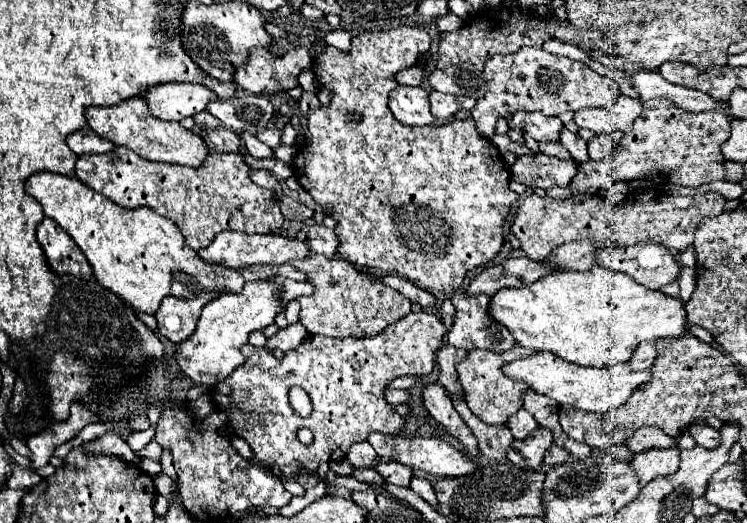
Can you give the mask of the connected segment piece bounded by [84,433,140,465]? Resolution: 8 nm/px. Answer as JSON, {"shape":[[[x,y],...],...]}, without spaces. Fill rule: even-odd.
{"shape":[[[106,433],[86,445],[86,453],[106,453],[108,457],[122,457],[124,461],[130,461],[130,465],[140,465],[140,459],[134,455],[134,451],[128,447],[124,439],[120,439],[116,433]]]}

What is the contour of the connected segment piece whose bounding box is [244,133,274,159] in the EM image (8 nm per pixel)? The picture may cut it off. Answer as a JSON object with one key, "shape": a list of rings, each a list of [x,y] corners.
{"shape":[[[250,133],[244,135],[244,145],[246,145],[248,153],[250,153],[254,159],[270,159],[270,157],[274,155],[268,145],[264,145],[262,141],[258,141],[258,139],[256,139],[254,135],[250,135]]]}

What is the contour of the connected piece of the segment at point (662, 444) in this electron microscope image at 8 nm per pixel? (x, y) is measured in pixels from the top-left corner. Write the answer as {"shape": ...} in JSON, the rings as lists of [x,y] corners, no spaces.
{"shape":[[[642,427],[638,431],[632,433],[632,437],[628,439],[626,447],[632,451],[632,453],[642,453],[642,451],[648,451],[650,447],[658,447],[658,449],[668,449],[676,443],[676,439],[668,437],[666,433],[662,433],[662,429],[656,429],[656,427]]]}

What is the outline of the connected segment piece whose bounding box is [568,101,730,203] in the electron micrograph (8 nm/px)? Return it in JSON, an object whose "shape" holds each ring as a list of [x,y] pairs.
{"shape":[[[646,101],[642,105],[644,105],[644,109],[642,109],[642,115],[638,117],[638,121],[634,121],[634,129],[622,137],[622,141],[618,143],[618,147],[614,149],[614,153],[608,159],[598,161],[598,163],[586,161],[584,165],[580,165],[578,173],[574,175],[574,179],[568,185],[572,191],[572,199],[576,203],[584,201],[586,197],[594,197],[598,191],[608,189],[616,181],[650,179],[650,181],[662,181],[662,183],[678,183],[684,187],[700,187],[704,183],[720,181],[726,177],[724,157],[720,153],[720,147],[730,137],[730,119],[724,113],[714,113],[714,111],[690,113],[690,111],[678,109],[670,101]]]}

